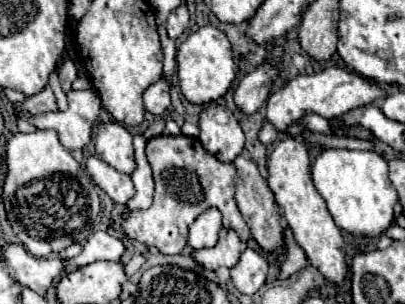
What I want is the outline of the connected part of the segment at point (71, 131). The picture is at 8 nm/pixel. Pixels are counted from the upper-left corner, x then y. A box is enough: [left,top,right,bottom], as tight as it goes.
[22,89,100,151]

